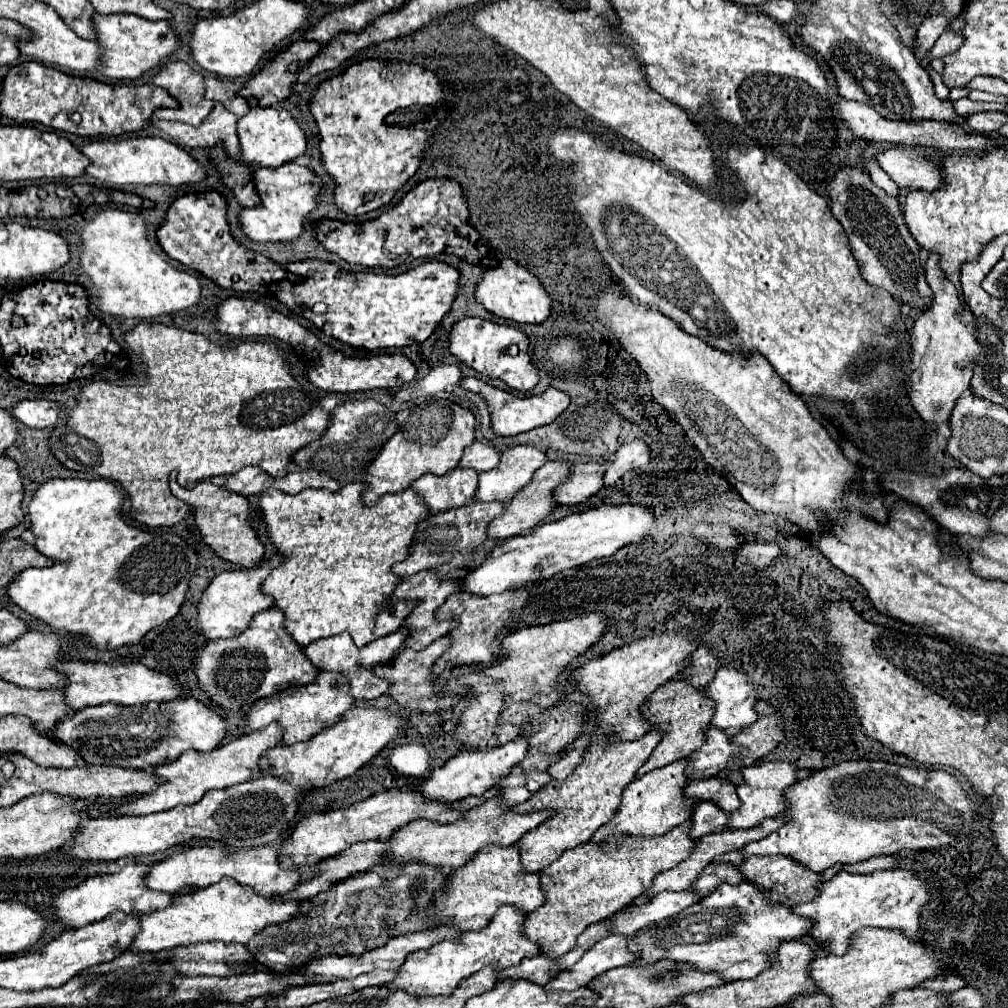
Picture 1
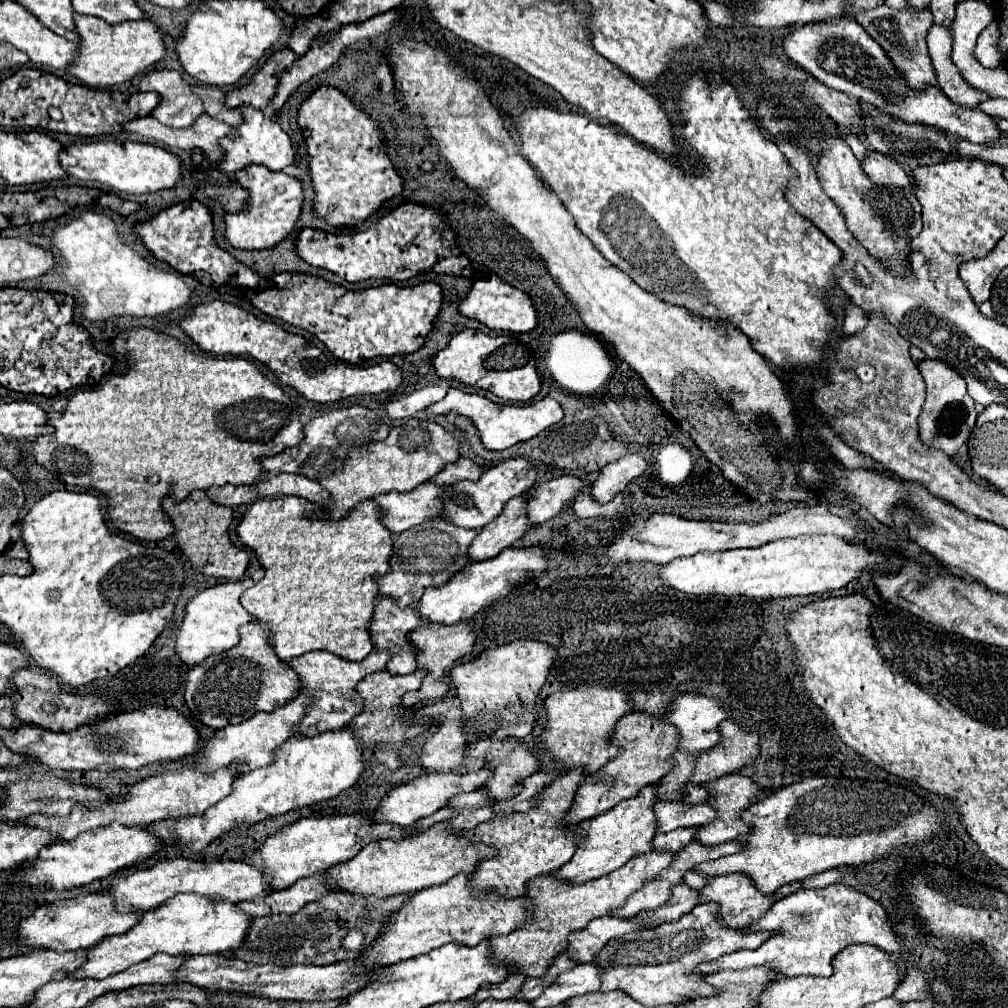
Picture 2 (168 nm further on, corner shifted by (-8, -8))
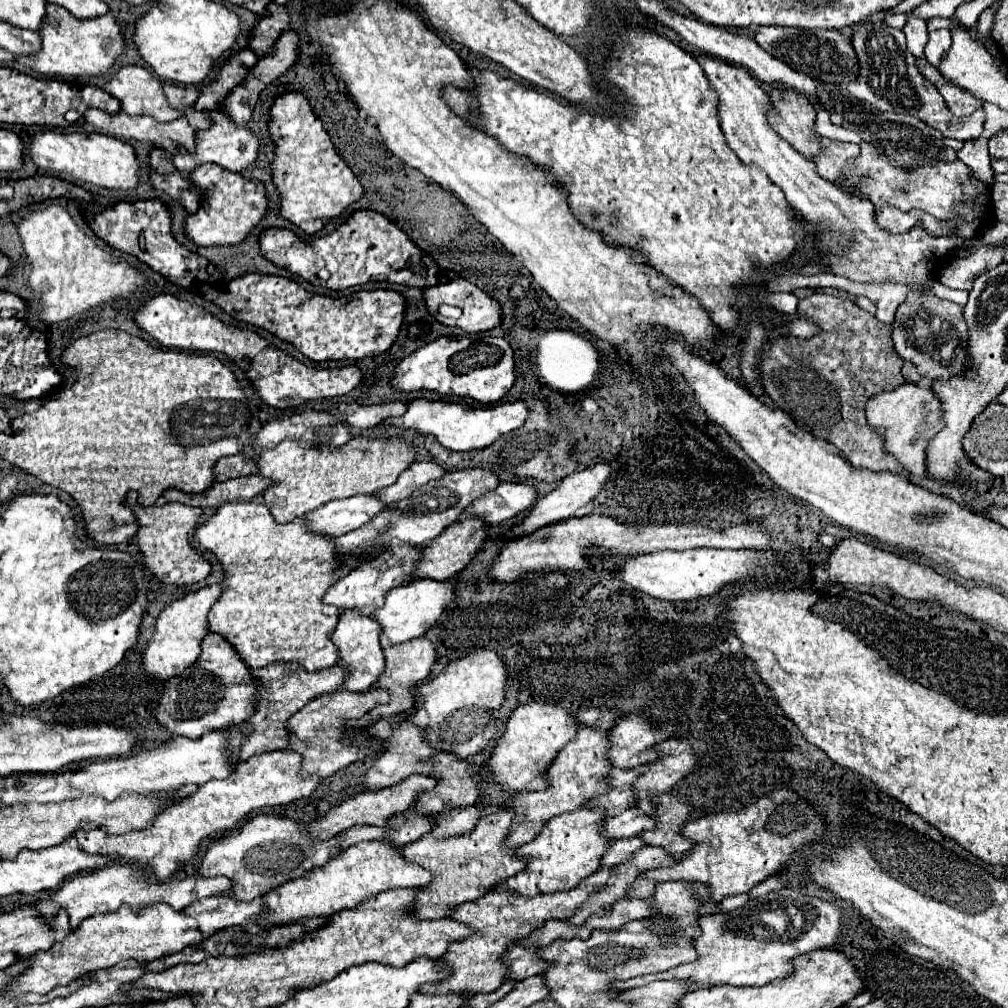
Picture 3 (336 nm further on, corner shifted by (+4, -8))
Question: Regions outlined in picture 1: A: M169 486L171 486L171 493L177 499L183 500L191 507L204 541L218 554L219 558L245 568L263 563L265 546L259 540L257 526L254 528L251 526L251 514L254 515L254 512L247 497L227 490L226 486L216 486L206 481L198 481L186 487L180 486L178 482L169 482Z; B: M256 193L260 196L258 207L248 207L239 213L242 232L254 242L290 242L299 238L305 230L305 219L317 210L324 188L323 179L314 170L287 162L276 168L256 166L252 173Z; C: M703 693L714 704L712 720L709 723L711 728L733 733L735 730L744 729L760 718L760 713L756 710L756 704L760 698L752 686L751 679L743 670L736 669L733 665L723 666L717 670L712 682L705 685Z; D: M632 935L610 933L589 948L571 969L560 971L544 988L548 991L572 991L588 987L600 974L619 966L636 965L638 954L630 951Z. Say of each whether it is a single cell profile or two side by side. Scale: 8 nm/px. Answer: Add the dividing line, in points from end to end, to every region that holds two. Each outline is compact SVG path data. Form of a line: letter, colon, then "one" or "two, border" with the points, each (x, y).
A: one
B: one
C: one
D: one

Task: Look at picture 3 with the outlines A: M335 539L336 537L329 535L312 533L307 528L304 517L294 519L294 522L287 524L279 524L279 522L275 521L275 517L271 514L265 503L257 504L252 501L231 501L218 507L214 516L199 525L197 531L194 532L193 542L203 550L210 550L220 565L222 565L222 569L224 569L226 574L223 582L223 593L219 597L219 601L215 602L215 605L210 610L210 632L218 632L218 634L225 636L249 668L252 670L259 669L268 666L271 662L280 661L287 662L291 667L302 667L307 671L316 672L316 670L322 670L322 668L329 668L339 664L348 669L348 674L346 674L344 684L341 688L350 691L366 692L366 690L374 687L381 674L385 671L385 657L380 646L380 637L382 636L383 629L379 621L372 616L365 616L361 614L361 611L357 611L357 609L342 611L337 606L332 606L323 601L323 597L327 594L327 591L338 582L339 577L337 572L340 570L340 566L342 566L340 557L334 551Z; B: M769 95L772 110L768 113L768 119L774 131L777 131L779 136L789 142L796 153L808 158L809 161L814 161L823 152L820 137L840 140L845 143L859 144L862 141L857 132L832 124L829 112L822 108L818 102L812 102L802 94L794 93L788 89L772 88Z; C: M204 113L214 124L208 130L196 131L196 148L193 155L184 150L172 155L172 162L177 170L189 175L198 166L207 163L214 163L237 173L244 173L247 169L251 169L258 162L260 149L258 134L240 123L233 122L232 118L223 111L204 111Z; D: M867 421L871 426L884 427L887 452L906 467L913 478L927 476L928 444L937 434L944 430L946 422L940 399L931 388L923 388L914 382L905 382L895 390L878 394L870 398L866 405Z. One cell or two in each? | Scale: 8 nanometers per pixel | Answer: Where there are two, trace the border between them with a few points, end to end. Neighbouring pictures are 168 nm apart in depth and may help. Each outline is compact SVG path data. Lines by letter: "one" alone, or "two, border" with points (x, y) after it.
A: two, border (342, 611), (330, 635), (337, 651), (338, 663)
B: two, border (814, 102), (814, 130), (820, 136)
C: one
D: one

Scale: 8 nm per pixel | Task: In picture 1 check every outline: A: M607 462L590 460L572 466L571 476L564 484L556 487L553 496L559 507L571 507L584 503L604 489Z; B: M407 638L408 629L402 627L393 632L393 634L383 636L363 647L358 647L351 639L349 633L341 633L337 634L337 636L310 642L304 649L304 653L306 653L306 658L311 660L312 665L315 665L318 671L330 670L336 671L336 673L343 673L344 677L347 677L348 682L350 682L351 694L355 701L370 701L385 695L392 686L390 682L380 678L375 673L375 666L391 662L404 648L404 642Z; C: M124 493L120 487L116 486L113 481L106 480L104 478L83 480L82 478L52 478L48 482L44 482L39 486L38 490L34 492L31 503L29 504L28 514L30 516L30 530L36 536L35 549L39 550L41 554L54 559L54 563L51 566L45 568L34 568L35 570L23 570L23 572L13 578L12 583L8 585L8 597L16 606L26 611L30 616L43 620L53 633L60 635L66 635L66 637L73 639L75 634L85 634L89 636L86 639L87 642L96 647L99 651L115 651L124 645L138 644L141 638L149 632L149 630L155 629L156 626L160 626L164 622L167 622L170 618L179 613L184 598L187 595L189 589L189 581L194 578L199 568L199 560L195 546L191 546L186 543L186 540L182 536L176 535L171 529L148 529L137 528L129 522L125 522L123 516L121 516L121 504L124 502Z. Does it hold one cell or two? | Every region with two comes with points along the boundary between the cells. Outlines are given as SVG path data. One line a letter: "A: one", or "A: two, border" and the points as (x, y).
A: one
B: one
C: one

